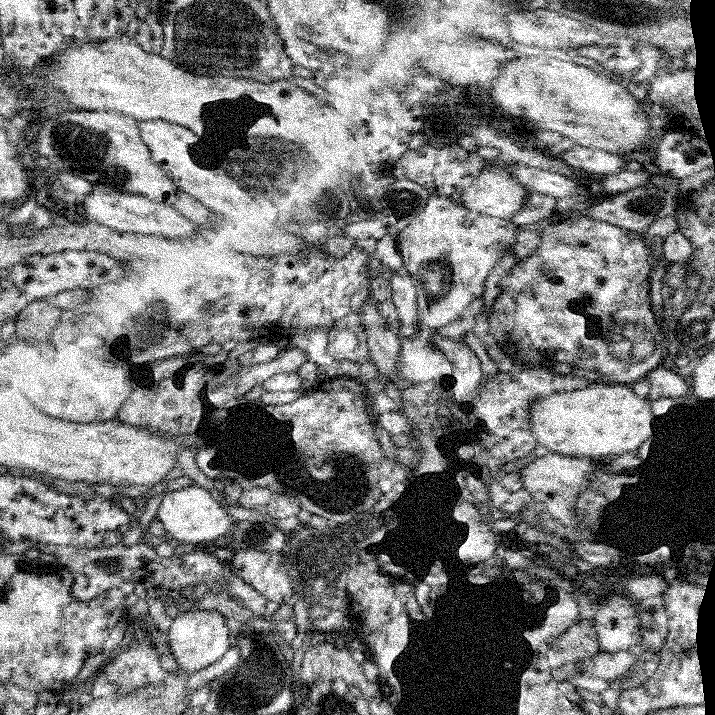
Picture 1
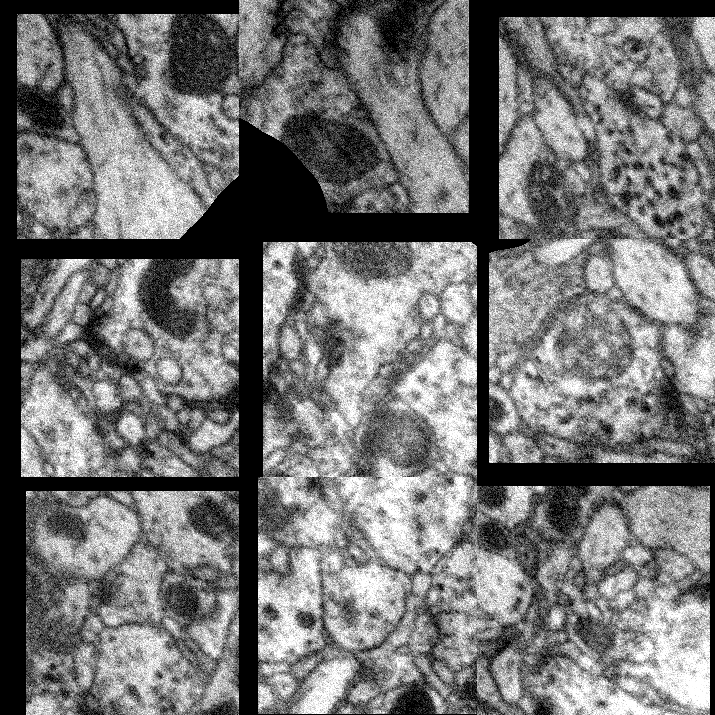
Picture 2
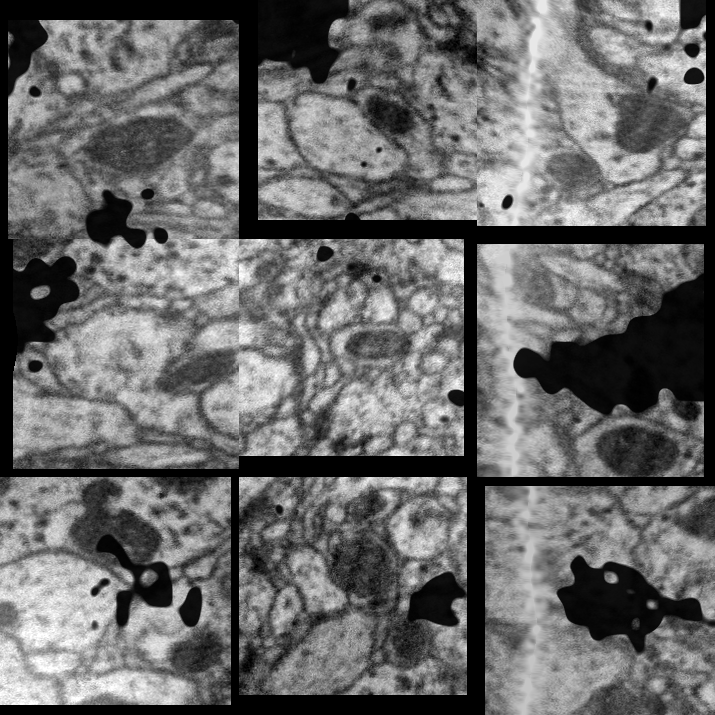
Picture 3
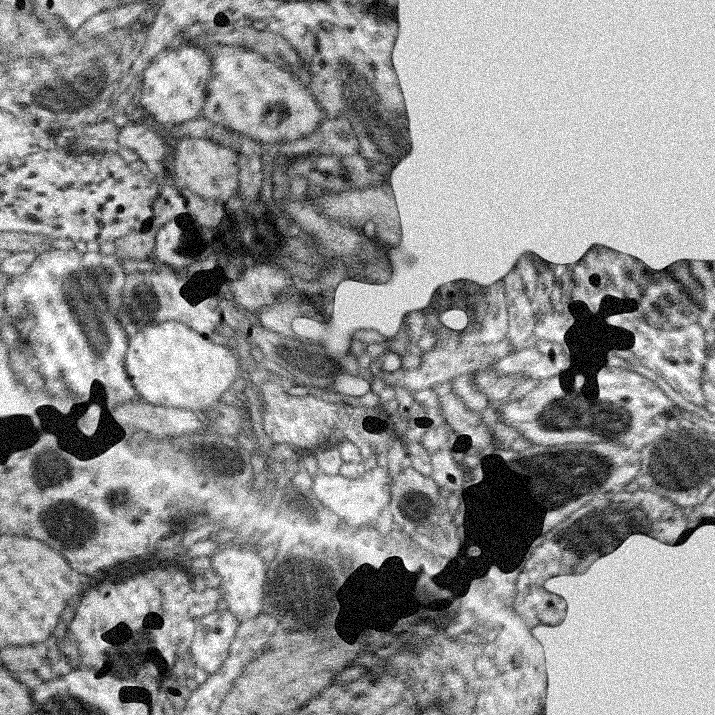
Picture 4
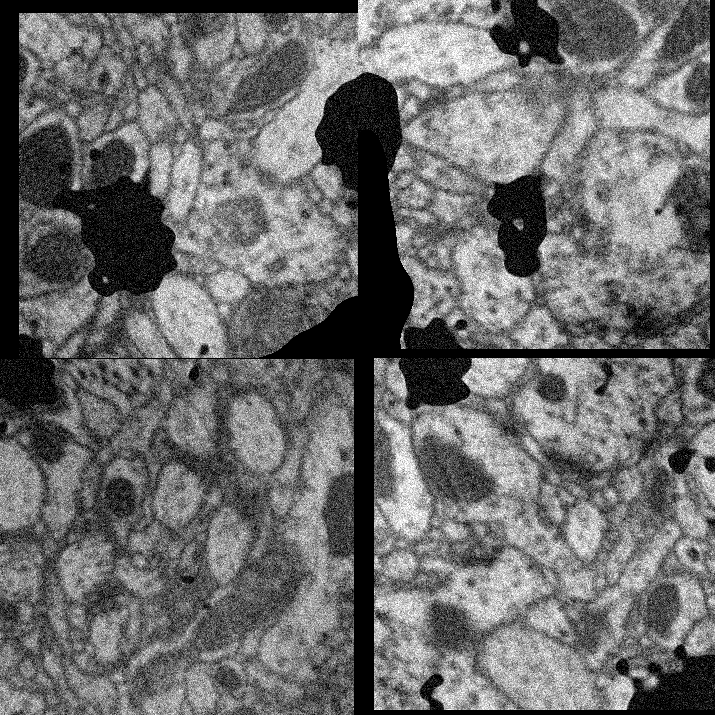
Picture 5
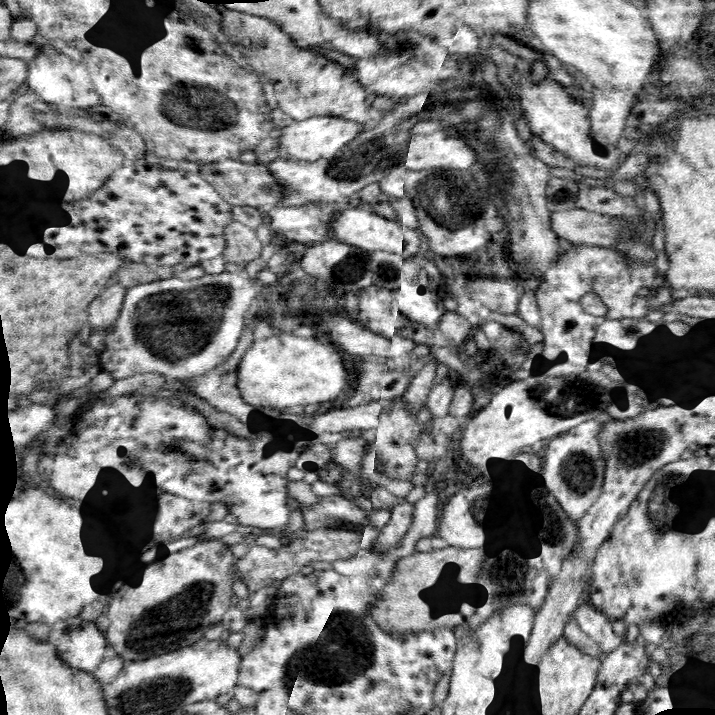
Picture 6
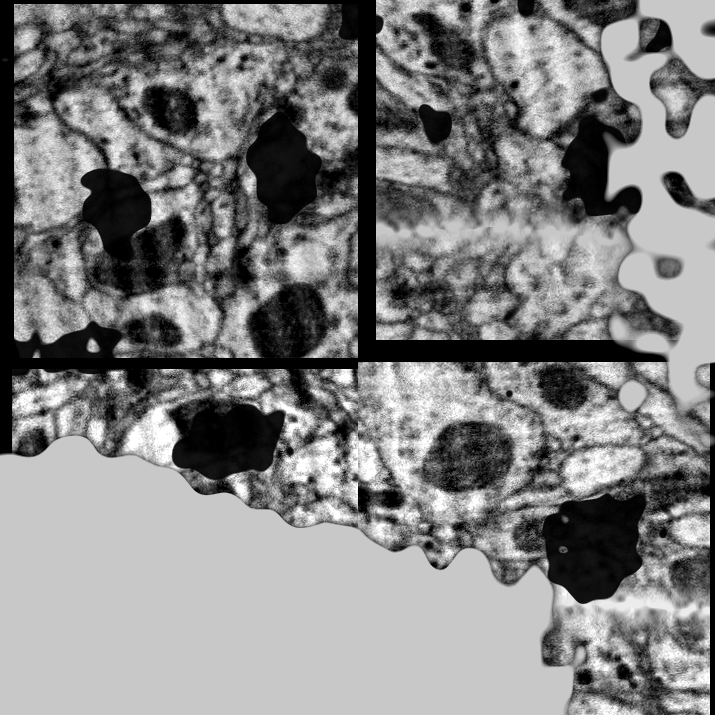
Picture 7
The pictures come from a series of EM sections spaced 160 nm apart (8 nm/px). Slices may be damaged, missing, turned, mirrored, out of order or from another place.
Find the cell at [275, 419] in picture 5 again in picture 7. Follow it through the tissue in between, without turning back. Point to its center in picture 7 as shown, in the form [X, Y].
[587, 470]

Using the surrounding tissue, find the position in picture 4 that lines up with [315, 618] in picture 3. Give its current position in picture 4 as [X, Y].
[239, 652]

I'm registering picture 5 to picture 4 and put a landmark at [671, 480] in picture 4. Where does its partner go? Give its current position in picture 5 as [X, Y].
[32, 250]

